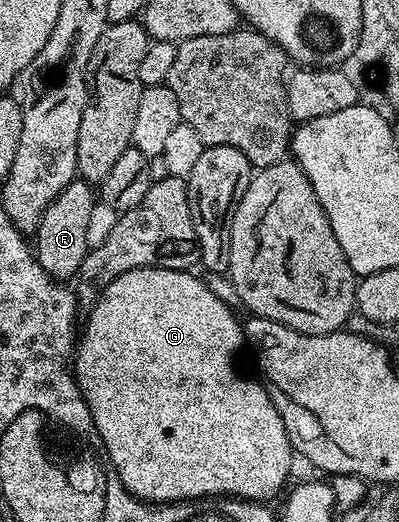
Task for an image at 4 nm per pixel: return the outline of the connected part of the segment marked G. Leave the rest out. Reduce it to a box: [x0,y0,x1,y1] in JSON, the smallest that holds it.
[75,267,295,503]

